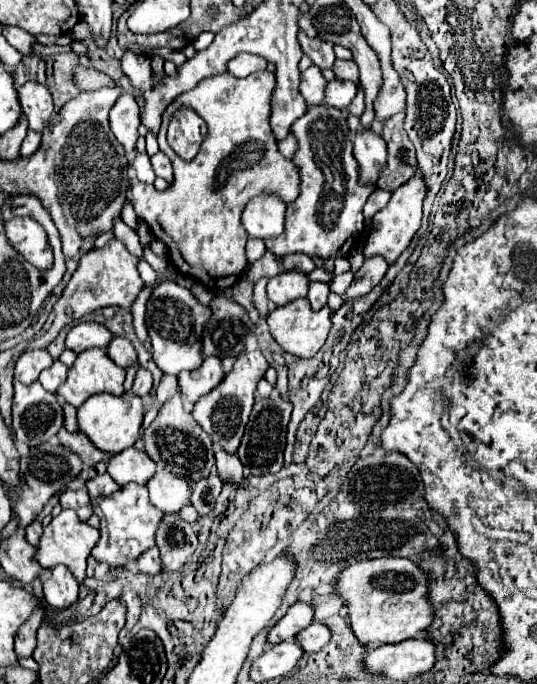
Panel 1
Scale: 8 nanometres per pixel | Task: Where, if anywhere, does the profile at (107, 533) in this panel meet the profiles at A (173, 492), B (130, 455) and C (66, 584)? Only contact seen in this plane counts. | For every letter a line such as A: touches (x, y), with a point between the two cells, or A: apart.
A: touches (151, 501)
B: touches (134, 482)
C: apart

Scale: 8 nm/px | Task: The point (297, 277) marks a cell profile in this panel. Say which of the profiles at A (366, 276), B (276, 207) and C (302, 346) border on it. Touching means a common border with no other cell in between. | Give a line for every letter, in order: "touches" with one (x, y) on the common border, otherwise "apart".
A: apart
B: apart
C: touches (289, 301)

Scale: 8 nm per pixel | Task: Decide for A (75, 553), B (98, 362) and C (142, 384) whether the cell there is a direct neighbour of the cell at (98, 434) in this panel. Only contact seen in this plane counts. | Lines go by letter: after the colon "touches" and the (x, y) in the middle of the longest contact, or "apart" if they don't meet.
A: apart
B: touches (100, 393)
C: touches (136, 395)

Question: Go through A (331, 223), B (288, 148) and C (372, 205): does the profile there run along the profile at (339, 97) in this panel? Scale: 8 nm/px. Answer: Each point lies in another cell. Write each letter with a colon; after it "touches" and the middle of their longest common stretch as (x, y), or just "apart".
A: touches (335, 107)
B: apart
C: apart

